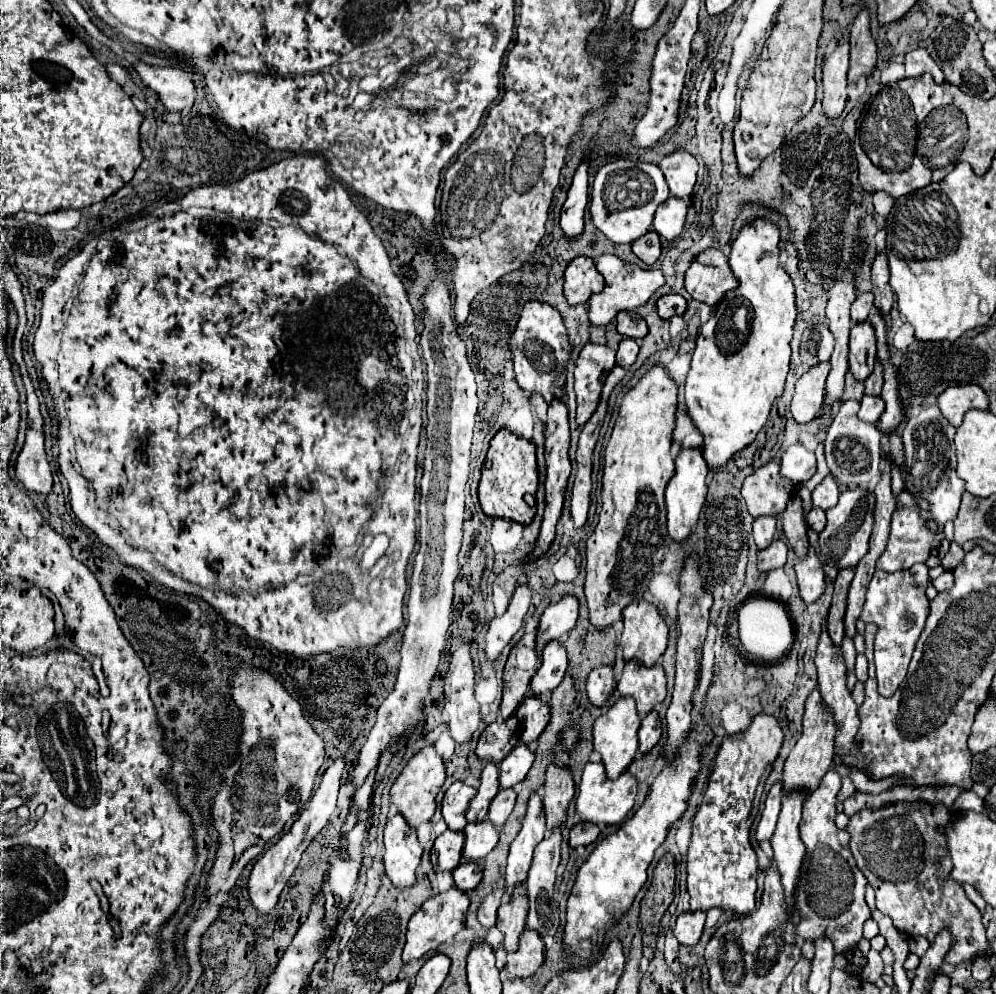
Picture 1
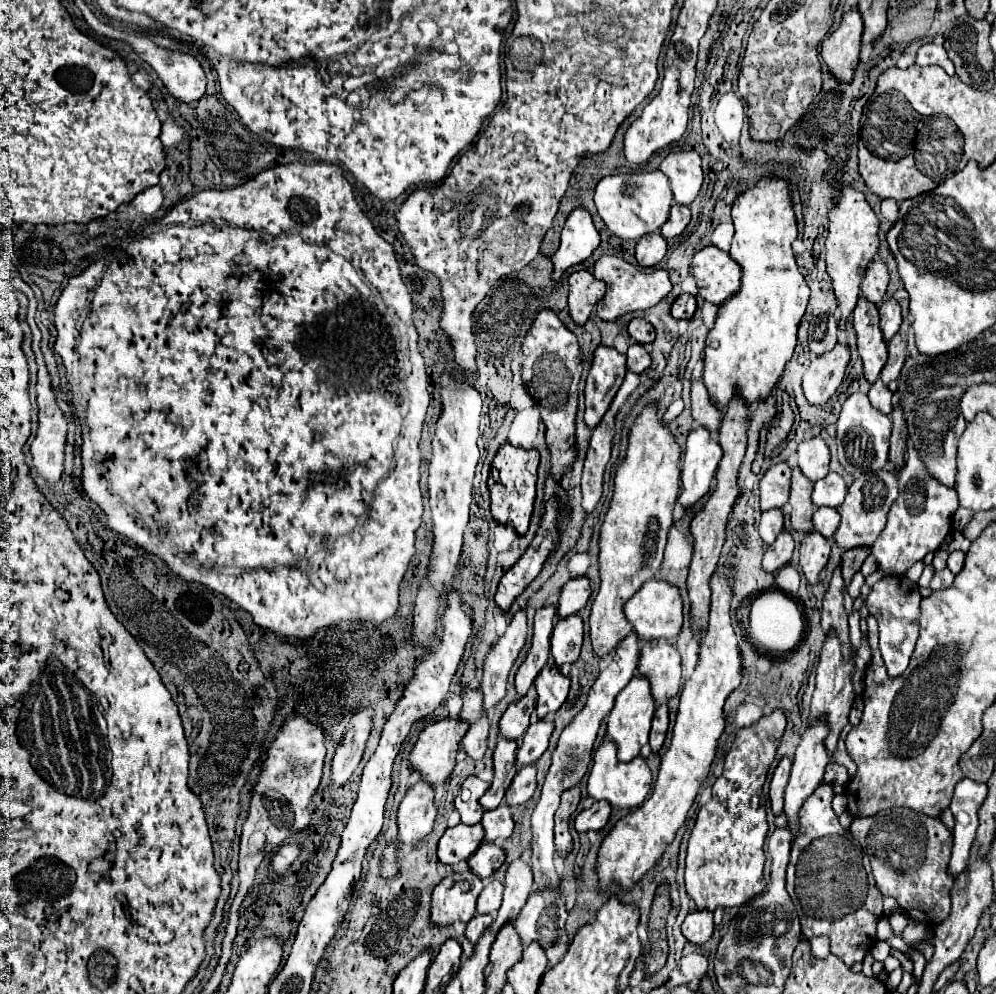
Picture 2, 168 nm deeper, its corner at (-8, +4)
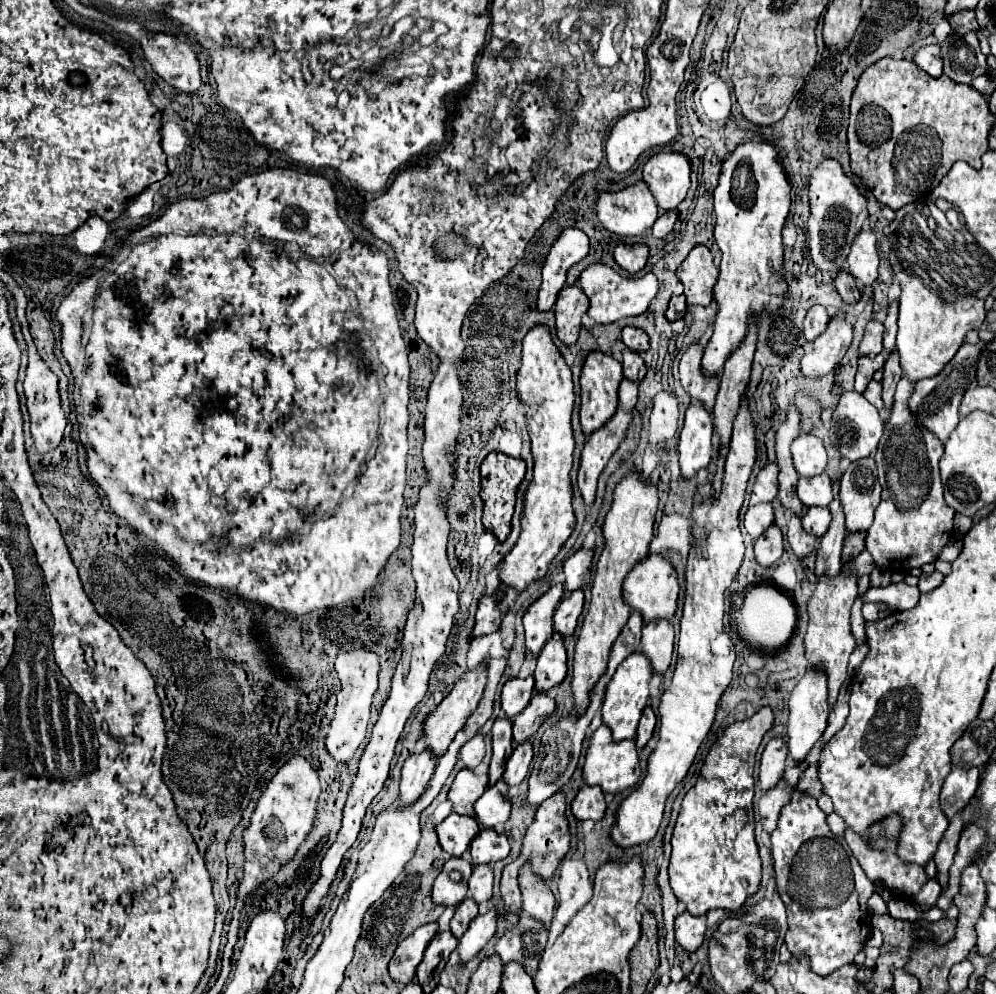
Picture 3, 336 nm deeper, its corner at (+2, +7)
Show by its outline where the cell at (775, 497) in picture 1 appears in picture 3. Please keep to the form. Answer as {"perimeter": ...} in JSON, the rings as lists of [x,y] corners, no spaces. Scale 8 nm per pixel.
{"perimeter":[[[766,464],[756,476],[752,496],[750,496],[750,506],[760,502],[772,502],[776,498],[776,492],[778,492],[778,466]]]}

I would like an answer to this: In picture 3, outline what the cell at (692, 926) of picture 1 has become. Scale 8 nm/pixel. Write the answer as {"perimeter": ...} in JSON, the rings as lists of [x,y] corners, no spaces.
{"perimeter":[[[682,912],[676,918],[676,942],[684,950],[694,952],[702,944],[704,932],[706,932],[706,916],[692,916],[688,912]]]}

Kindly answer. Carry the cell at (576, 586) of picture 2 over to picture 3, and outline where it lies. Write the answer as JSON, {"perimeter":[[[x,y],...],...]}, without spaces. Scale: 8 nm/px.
{"perimeter":[[[578,550],[564,562],[564,592],[584,588],[592,574],[592,550]]]}

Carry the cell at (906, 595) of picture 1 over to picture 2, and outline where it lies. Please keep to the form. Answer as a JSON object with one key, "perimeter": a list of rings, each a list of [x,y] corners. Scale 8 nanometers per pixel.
{"perimeter":[[[884,577],[872,587],[872,593],[866,599],[868,611],[876,617],[880,627],[880,651],[886,663],[890,677],[898,677],[912,657],[912,649],[916,645],[916,617],[920,613],[920,593],[918,585],[910,583],[906,577]]]}

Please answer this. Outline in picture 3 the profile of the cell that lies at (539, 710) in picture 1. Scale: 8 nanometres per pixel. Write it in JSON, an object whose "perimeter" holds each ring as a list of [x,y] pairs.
{"perimeter":[[[554,634],[542,648],[534,672],[536,690],[548,692],[566,678],[566,650],[560,634]]]}

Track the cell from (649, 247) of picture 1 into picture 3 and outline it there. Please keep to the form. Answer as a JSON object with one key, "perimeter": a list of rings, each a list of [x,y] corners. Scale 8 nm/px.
{"perimeter":[[[618,244],[614,248],[614,260],[630,274],[642,270],[648,262],[648,256],[650,250],[646,244]]]}

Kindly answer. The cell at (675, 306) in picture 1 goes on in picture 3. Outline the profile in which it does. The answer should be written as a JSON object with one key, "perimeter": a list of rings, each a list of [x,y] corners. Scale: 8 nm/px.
{"perimeter":[[[684,294],[672,296],[670,304],[668,304],[668,310],[666,310],[666,318],[670,322],[674,322],[674,320],[684,318],[684,314],[686,314],[686,298],[684,298]]]}

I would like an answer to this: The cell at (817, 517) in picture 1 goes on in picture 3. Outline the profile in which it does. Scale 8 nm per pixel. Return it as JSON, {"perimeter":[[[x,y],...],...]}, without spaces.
{"perimeter":[[[808,508],[802,516],[802,528],[814,536],[824,536],[830,526],[830,510],[828,508]]]}

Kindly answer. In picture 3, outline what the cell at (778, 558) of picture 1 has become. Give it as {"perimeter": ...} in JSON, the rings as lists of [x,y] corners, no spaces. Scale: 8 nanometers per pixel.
{"perimeter":[[[772,524],[756,542],[754,542],[754,556],[760,566],[772,566],[780,560],[784,552],[784,542],[782,542],[782,532],[776,524]]]}

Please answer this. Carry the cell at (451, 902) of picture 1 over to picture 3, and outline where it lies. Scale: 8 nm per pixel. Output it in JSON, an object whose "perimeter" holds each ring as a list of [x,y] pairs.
{"perimeter":[[[468,856],[450,858],[434,882],[432,902],[436,906],[456,908],[466,898],[470,874],[472,874],[472,862]]]}

